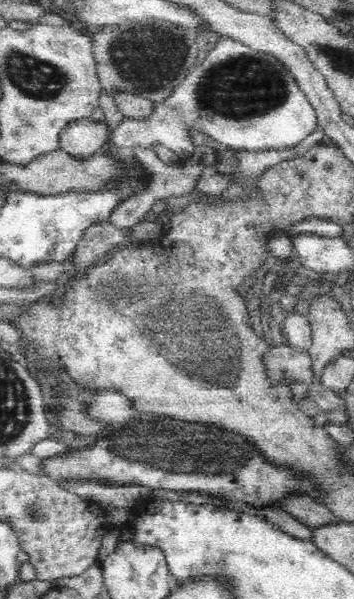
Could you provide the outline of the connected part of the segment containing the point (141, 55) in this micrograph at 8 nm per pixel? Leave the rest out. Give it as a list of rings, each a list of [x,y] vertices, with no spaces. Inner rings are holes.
[[[162,20],[123,22],[90,30],[102,91],[115,102],[117,94],[135,94],[161,104],[170,98],[195,66],[197,33]]]

